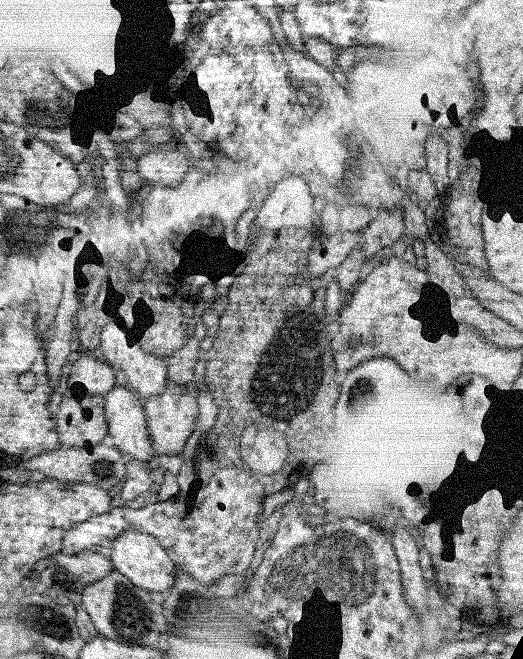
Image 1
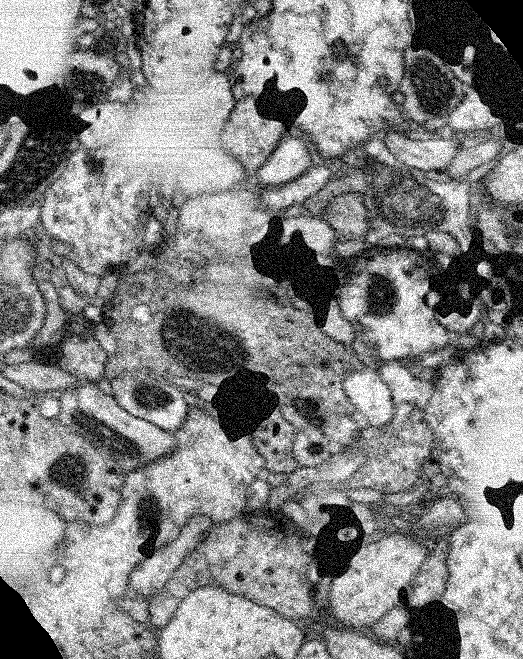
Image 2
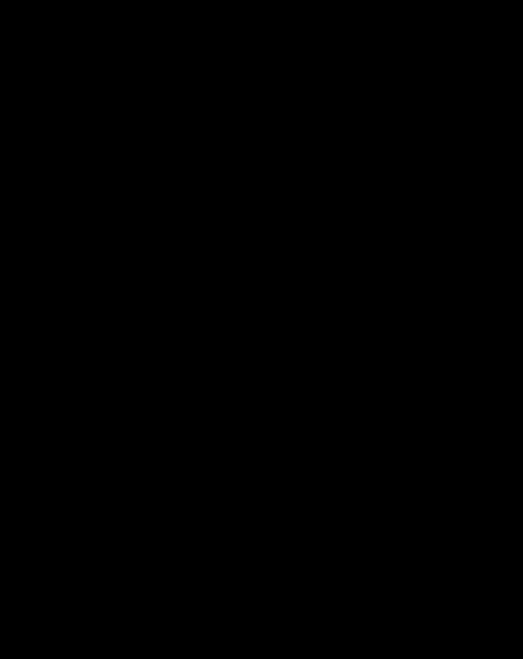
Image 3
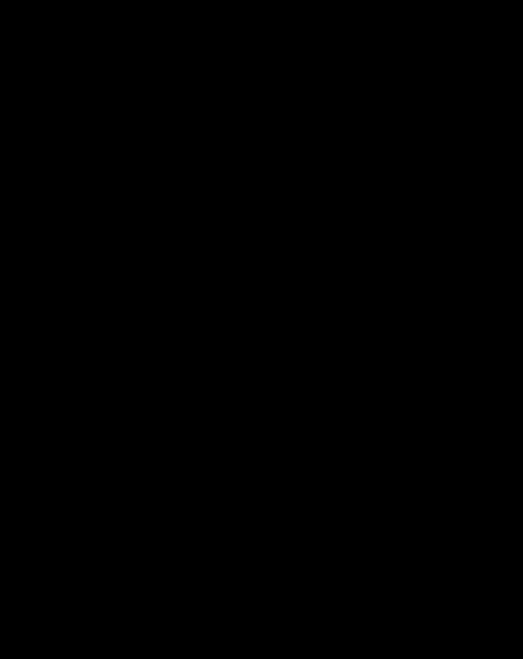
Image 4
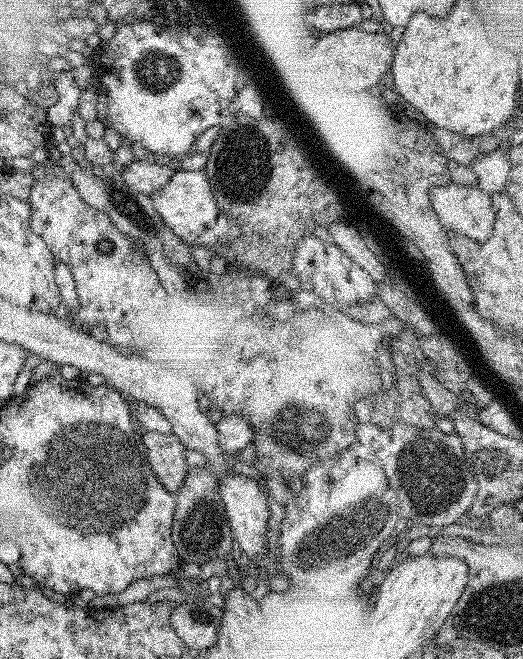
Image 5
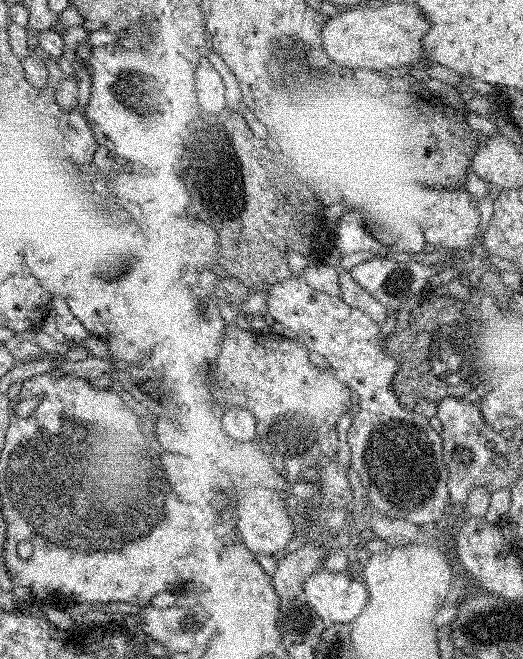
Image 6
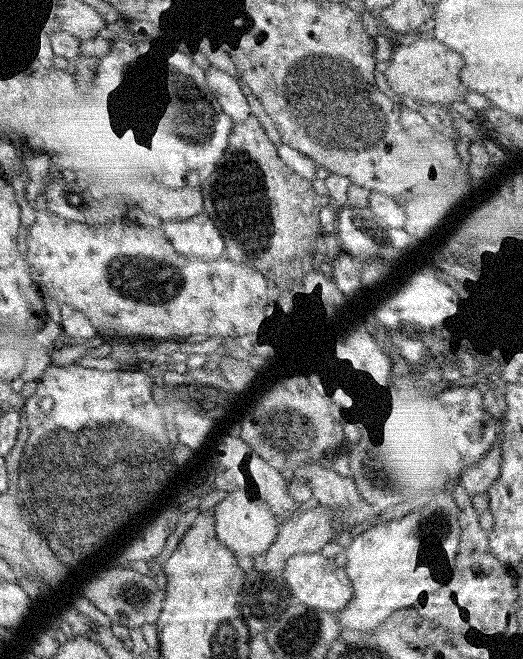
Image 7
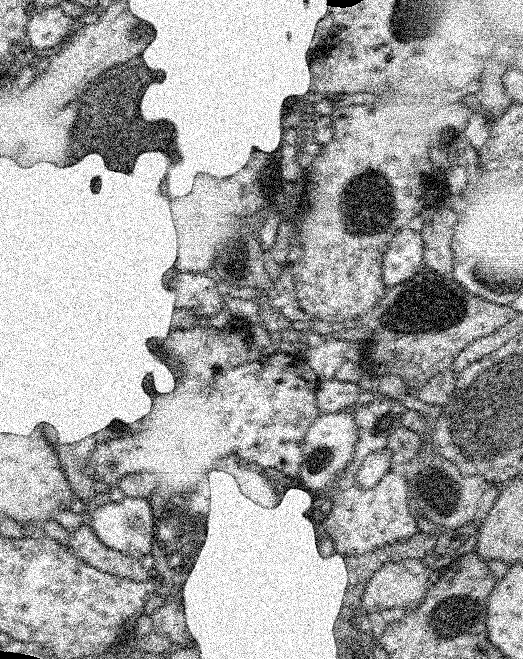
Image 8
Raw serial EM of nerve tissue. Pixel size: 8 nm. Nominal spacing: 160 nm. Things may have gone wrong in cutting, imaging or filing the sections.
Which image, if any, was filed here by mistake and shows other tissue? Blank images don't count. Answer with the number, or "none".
none

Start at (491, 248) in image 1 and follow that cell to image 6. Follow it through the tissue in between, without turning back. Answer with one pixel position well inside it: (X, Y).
(497, 23)

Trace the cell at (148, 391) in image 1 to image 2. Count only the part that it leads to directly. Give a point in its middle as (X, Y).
(303, 186)

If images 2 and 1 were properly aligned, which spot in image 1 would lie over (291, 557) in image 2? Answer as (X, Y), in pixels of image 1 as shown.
(451, 191)

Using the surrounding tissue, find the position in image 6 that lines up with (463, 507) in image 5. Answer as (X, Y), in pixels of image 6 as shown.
(434, 514)

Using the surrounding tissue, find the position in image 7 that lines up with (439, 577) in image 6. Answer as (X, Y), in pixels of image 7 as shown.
(419, 579)

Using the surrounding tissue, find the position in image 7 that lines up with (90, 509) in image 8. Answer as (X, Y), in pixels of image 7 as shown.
(452, 452)

